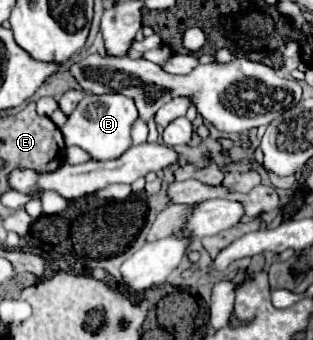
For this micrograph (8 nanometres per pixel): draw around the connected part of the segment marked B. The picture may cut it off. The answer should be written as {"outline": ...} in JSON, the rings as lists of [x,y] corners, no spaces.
{"outline":[[[86,93],[84,99],[78,103],[74,113],[68,117],[64,127],[60,127],[66,145],[82,147],[86,153],[90,153],[92,159],[114,159],[120,157],[130,145],[130,127],[134,125],[134,119],[138,119],[138,111],[134,107],[134,101],[112,93],[112,95],[94,95]]]}

